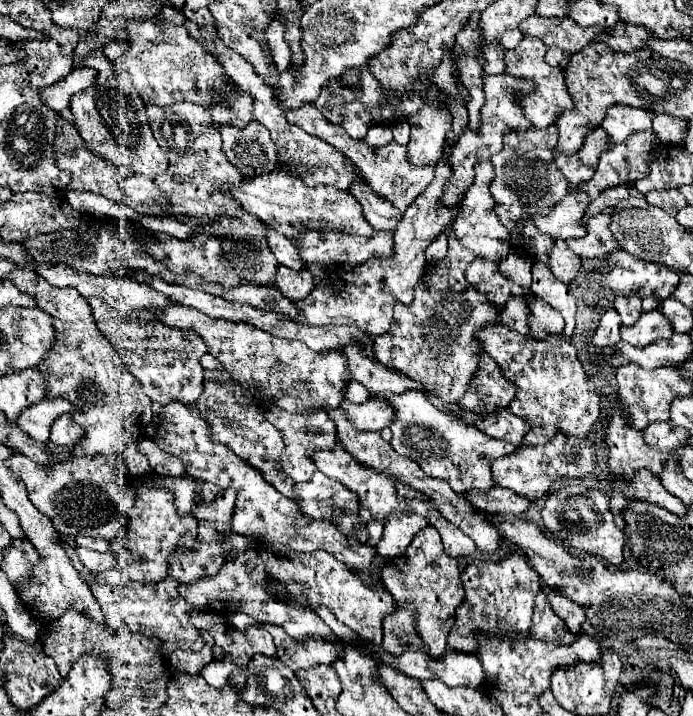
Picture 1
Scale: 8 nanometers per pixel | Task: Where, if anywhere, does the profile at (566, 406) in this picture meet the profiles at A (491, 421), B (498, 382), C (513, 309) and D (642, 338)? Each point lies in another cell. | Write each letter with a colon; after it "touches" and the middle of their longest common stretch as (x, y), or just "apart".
A: touches (522, 418)
B: touches (502, 374)
C: touches (513, 329)
D: apart

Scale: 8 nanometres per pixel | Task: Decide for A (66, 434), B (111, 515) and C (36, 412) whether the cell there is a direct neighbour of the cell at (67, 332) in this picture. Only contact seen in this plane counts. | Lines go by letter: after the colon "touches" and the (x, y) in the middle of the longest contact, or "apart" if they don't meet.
A: touches (79, 427)
B: touches (96, 455)
C: touches (63, 399)

